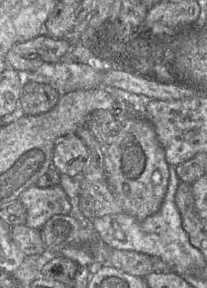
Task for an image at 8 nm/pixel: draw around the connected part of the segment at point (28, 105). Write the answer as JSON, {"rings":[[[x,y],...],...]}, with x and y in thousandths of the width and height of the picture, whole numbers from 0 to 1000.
{"rings":[[[121,285],[92,337],[87,375],[111,403],[179,403],[256,378],[290,344],[285,323],[213,288]]]}

